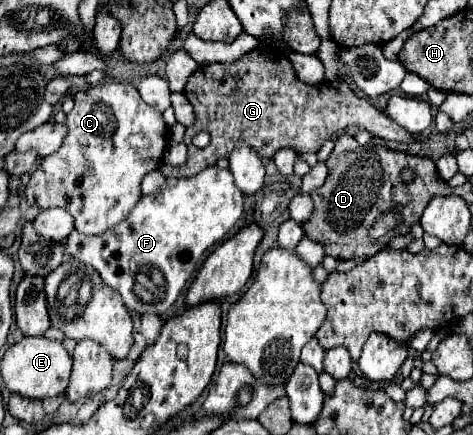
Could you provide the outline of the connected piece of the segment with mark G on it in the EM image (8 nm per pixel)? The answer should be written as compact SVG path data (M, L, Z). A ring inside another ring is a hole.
M265 44L229 64L215 62L199 66L185 86L185 96L195 112L195 122L185 130L185 144L189 148L187 162L177 168L171 168L171 164L159 166L159 172L167 178L193 176L203 168L213 166L221 156L229 156L235 142L241 138L245 138L245 142L249 142L263 158L275 156L281 148L291 148L297 154L319 152L325 140L335 138L337 132L349 126L363 128L383 140L405 144L419 140L419 136L401 130L397 122L373 108L367 100L357 98L345 82L339 88L331 88L325 82L317 86L301 82L287 58L287 52ZM201 130L211 134L211 142L203 150L191 144L191 138Z

